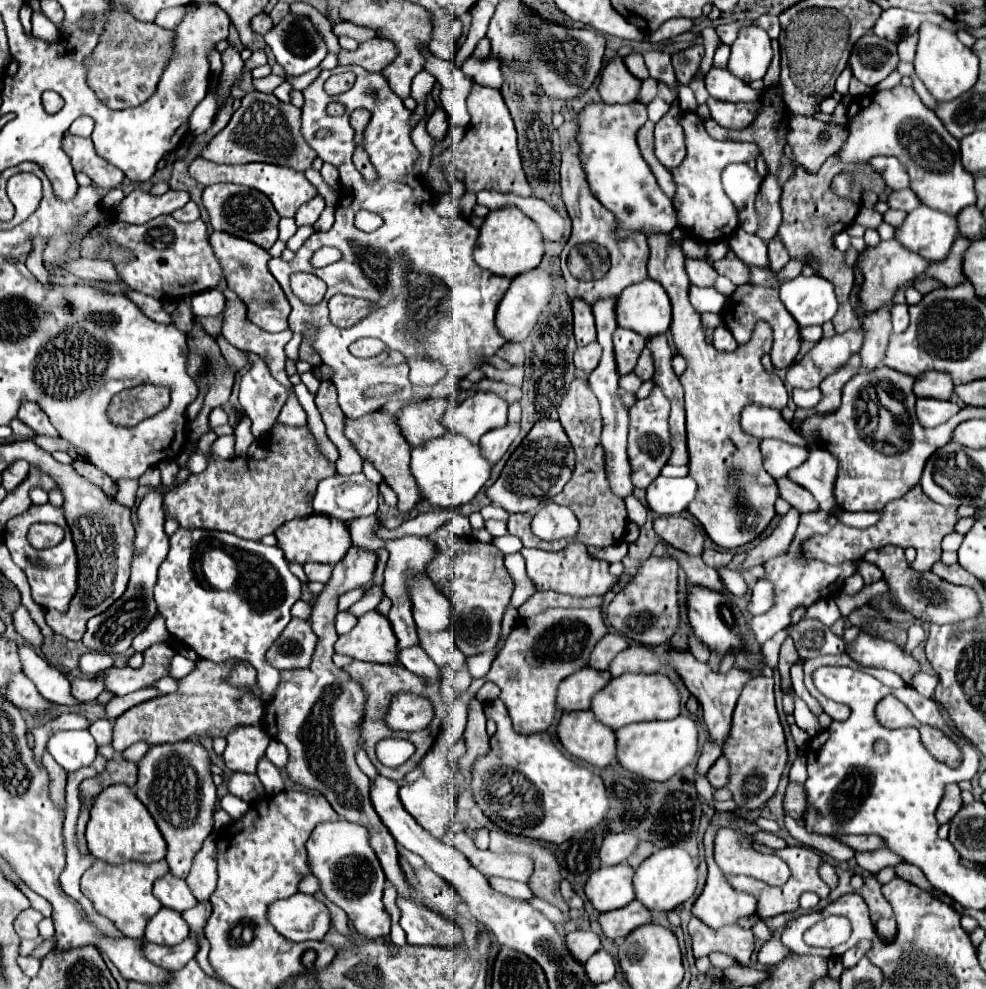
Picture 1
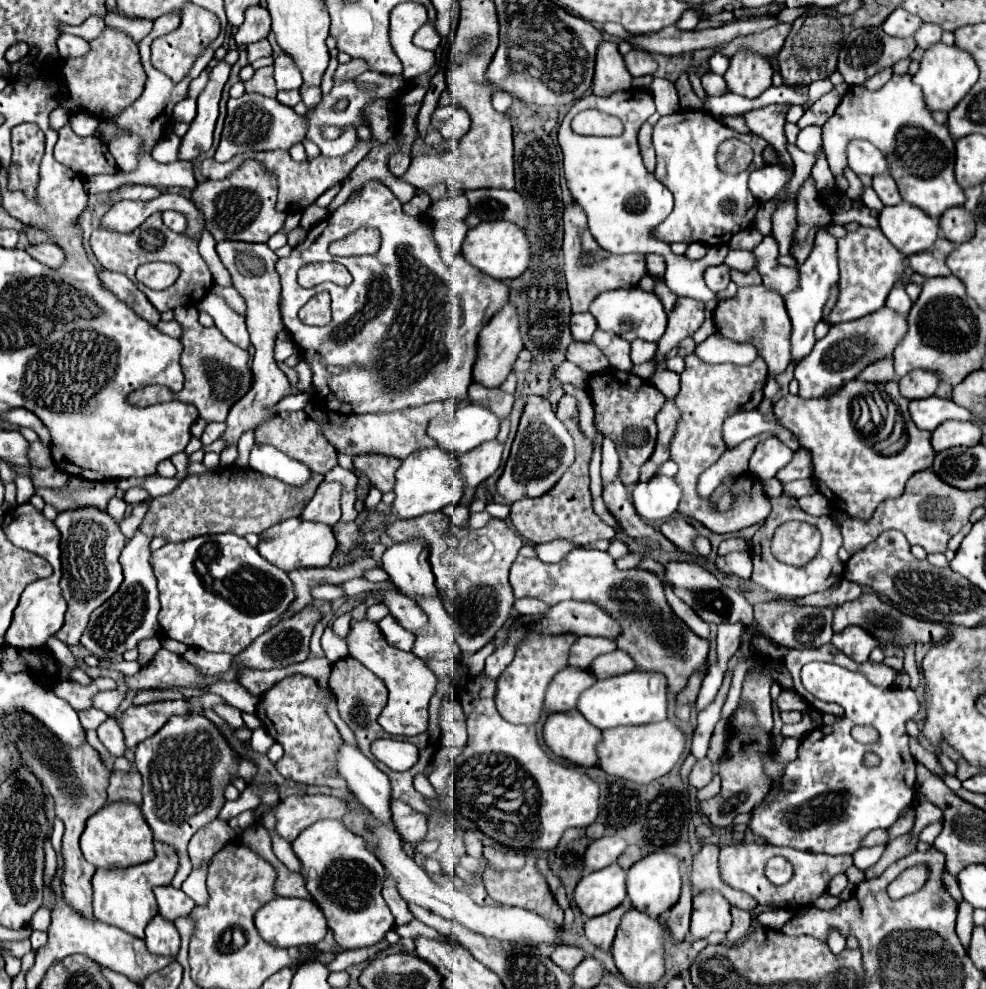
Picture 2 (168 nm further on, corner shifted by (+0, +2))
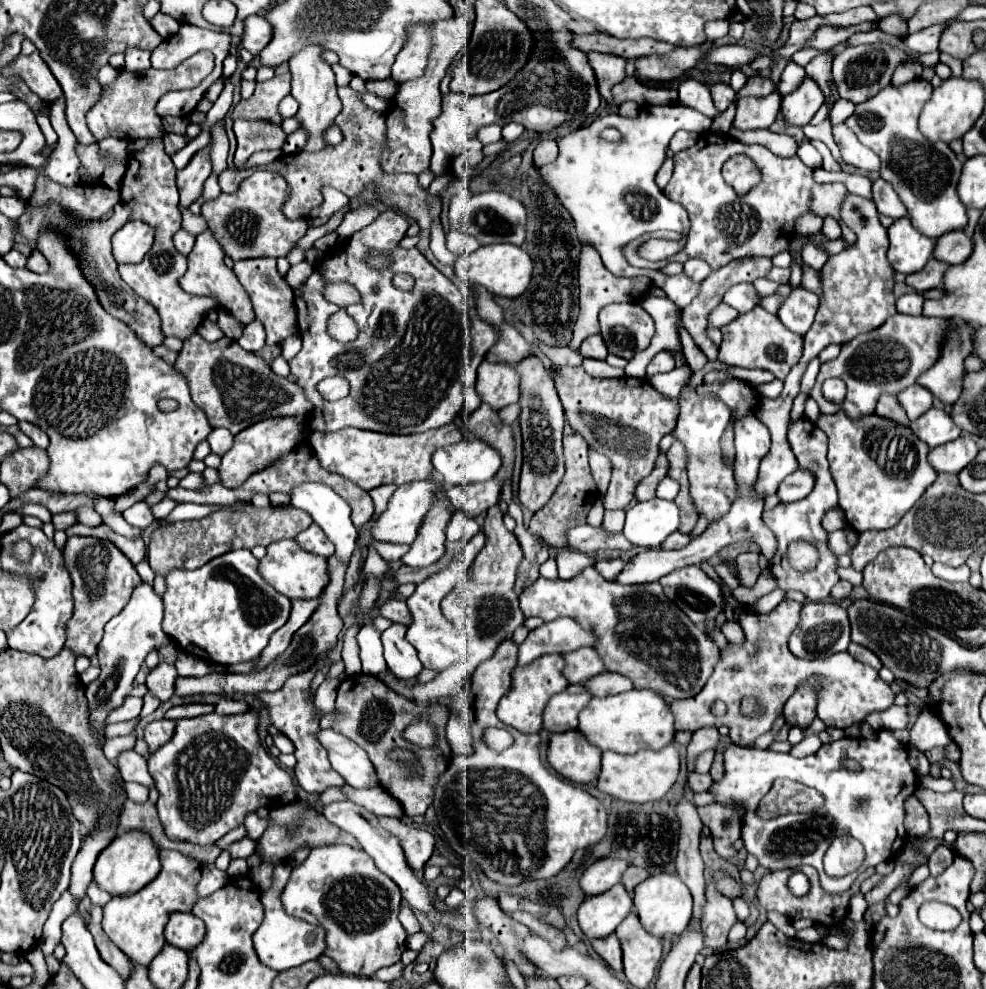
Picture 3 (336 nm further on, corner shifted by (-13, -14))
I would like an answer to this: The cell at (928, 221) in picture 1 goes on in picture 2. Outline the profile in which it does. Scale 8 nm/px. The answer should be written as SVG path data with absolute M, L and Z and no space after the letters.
M908 202L886 206L878 220L884 236L906 256L932 248L942 236L938 220Z

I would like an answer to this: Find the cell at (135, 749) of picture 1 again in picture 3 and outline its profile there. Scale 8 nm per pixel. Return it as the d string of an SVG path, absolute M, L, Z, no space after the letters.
M127 782L125 784L125 792L127 792L127 798L137 802L137 804L145 804L147 802L147 796L149 796L149 790L141 784L133 784L133 782Z

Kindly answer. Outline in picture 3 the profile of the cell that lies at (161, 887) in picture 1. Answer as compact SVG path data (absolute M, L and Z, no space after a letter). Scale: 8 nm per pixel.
M175 912L165 926L167 944L187 952L195 950L203 942L203 938L205 938L205 924L201 924L201 920L197 920L197 916L193 914Z

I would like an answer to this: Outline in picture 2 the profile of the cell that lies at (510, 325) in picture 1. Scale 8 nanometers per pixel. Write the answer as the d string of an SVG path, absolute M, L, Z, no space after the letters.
M508 302L500 312L496 312L492 316L492 320L482 328L480 332L480 338L478 338L478 360L474 364L474 380L478 384L484 384L488 388L496 388L500 386L508 372L512 370L512 362L516 360L518 352L522 350L522 336L520 336L520 318L518 318L518 312L516 308Z

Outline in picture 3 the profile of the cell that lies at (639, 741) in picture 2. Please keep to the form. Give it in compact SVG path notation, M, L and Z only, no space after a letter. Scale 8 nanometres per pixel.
M673 744L665 746L663 750L641 750L637 754L617 754L617 752L603 752L601 754L601 772L597 778L597 790L625 802L653 802L661 800L669 788L675 784L679 774L679 752Z

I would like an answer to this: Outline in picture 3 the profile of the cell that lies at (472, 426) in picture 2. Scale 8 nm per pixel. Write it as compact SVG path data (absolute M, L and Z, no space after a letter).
M463 438L461 442L439 448L433 454L433 468L449 486L467 486L491 480L501 466L501 456L481 440Z

